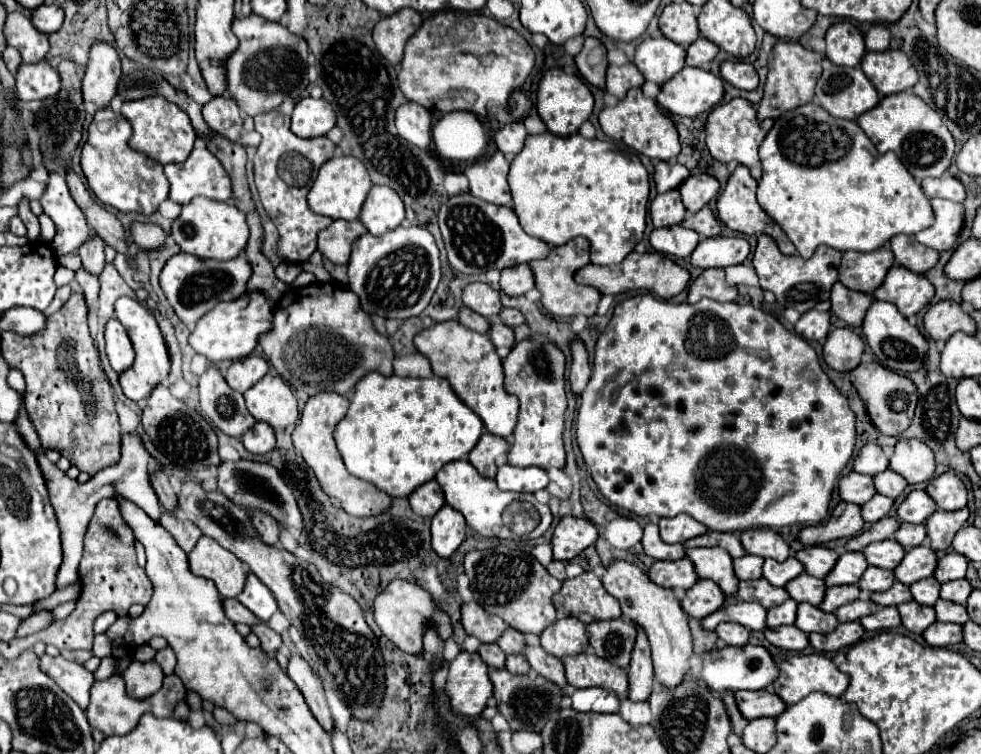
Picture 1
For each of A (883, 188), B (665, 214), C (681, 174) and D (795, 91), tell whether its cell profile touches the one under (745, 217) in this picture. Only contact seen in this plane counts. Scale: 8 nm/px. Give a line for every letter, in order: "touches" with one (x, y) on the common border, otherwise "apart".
A: touches (774, 219)
B: apart
C: apart
D: apart

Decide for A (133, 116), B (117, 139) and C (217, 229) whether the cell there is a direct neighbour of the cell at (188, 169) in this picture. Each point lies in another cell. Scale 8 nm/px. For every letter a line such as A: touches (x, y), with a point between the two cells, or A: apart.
A: touches (182, 161)
B: touches (168, 181)
C: touches (206, 198)

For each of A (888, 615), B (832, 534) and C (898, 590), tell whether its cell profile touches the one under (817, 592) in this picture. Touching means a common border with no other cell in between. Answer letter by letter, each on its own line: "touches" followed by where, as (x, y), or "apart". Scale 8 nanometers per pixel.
A: apart
B: apart
C: apart

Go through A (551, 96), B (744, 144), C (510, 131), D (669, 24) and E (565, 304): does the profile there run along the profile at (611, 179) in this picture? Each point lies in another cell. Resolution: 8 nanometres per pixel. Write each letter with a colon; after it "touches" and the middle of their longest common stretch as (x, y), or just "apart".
A: touches (562, 136)
B: apart
C: touches (521, 148)
D: apart
E: touches (573, 238)

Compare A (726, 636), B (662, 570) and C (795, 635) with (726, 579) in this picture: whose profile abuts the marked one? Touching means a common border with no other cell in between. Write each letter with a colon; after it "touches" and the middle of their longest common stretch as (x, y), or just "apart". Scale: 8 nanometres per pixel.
A: apart
B: touches (694, 565)
C: apart

